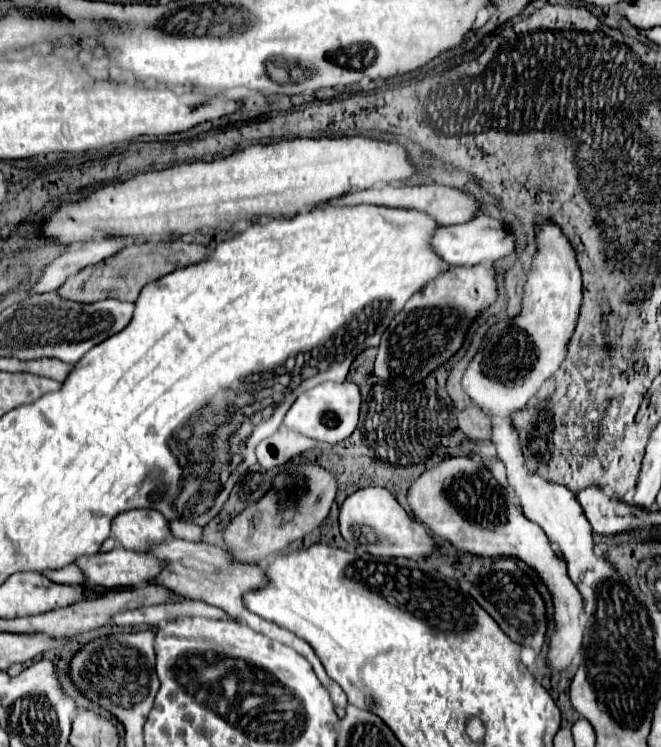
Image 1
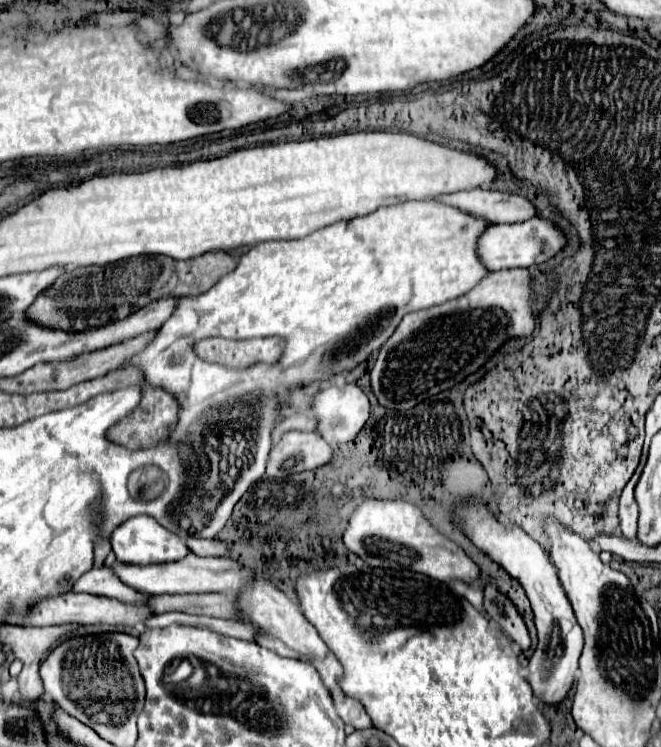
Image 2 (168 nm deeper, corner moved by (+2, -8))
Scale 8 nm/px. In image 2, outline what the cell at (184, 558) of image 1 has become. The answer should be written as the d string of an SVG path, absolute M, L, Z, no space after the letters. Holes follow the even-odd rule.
M252 576L252 580L236 592L234 608L236 608L236 616L238 616L240 622L248 622L248 624L252 624L256 628L256 636L254 636L254 642L256 644L260 644L260 646L264 646L264 648L268 648L268 650L272 650L272 652L276 652L280 656L286 656L286 658L296 658L296 660L302 660L302 662L312 662L312 666L320 674L322 684L332 694L332 700L334 700L334 706L336 706L338 716L342 716L342 720L346 724L352 724L358 730L372 726L372 722L366 716L362 704L356 702L354 698L346 696L338 688L338 682L336 680L342 674L342 666L338 664L336 656L322 642L322 638L318 636L316 628L302 616L298 604L294 600L290 600L282 590L278 590L272 580Z

